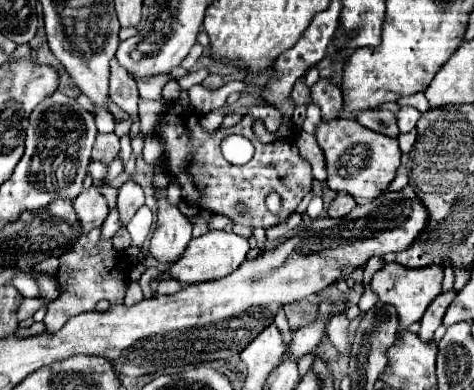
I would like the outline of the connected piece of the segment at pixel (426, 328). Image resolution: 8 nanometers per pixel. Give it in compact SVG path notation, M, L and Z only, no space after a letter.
M449 291L449 293L441 293L437 295L437 299L433 299L433 303L427 307L425 315L421 317L421 329L419 329L419 337L429 343L433 339L433 333L435 329L441 325L443 321L443 315L447 311L447 307L451 305L451 301L455 299L455 291Z

